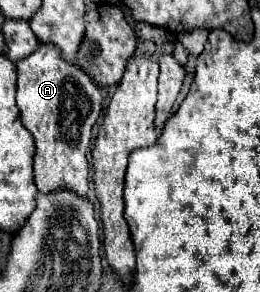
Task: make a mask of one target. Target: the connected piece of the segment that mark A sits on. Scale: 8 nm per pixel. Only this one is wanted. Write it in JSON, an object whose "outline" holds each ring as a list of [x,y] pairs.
{"outline":[[[40,42],[38,48],[16,62],[18,68],[18,92],[16,104],[22,114],[22,124],[32,132],[36,142],[34,152],[34,184],[38,192],[52,192],[58,188],[76,190],[76,194],[86,196],[88,192],[88,158],[86,152],[92,144],[92,130],[102,114],[102,94],[94,82],[82,74],[82,70],[62,58],[62,52],[54,44]]]}

